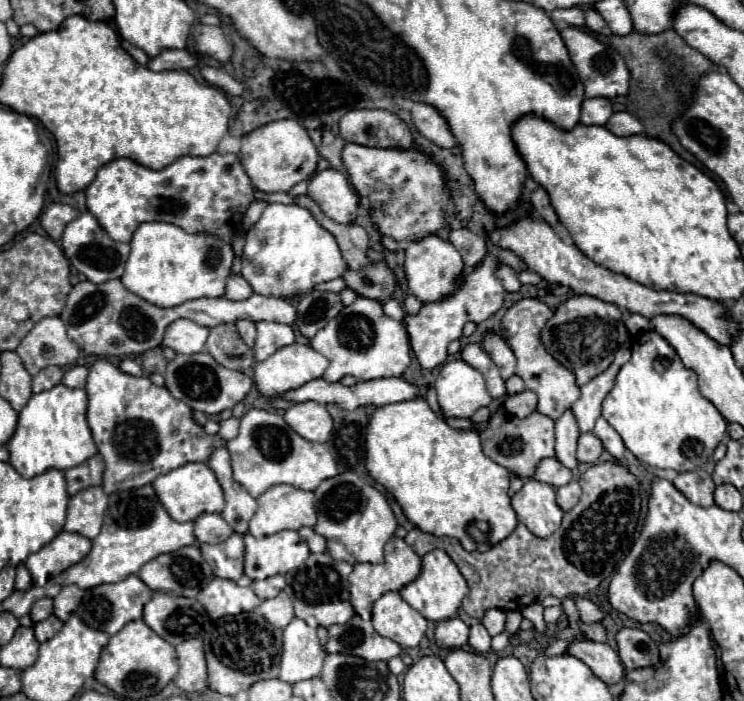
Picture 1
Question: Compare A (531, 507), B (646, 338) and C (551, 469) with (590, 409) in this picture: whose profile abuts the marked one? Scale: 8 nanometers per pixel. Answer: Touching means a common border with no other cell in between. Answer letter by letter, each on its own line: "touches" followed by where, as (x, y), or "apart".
A: apart
B: touches (615, 378)
C: apart

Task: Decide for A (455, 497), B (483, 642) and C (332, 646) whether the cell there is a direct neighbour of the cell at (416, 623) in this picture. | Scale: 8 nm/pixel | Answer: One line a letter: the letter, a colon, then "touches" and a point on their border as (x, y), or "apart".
A: apart
B: apart
C: touches (386, 636)

